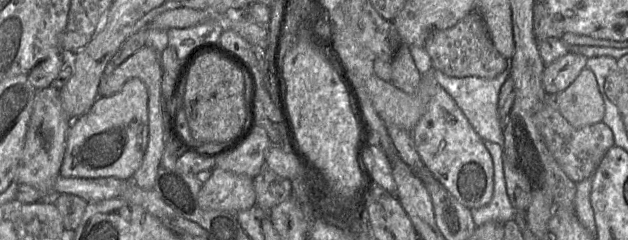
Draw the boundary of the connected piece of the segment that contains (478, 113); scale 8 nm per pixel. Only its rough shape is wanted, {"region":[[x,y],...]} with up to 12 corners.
{"region":[[433,66],[484,141],[502,145],[497,104],[507,69],[491,79],[451,77]]}

